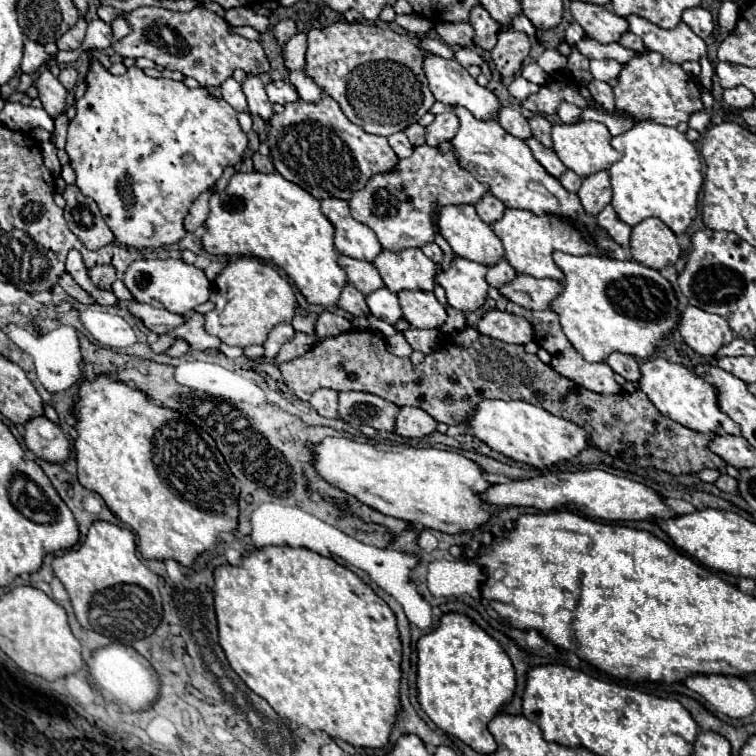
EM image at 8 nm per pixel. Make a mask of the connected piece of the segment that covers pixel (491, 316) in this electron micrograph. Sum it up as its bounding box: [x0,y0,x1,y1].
[477,310,533,344]

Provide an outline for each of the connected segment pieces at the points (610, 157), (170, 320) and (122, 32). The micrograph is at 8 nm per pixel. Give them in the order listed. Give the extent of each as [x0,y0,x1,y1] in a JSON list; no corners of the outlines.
[[553,122,619,178],[125,298,183,334],[111,16,131,42]]

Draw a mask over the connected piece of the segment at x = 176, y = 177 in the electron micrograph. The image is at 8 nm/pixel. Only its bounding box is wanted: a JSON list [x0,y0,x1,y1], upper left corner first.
[65,64,247,248]

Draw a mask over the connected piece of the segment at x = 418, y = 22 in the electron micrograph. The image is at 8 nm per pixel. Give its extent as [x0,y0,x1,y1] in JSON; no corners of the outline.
[393,14,431,34]

